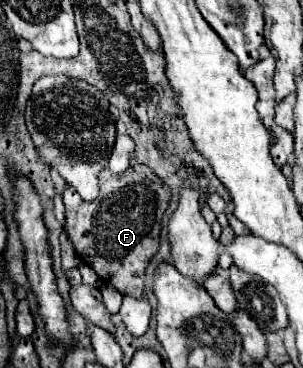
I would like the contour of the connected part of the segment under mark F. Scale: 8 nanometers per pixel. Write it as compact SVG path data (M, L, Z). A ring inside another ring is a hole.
M133 161L125 173L111 173L109 169L103 169L99 173L99 185L101 193L95 201L83 201L71 185L65 187L63 191L65 219L67 219L65 231L73 241L81 261L89 265L101 279L109 281L115 289L119 289L121 295L141 297L145 291L145 269L151 263L153 255L159 251L161 221L171 201L171 189L147 165L137 161Z

